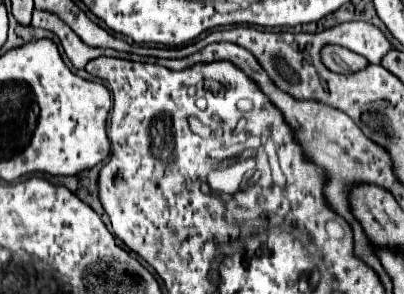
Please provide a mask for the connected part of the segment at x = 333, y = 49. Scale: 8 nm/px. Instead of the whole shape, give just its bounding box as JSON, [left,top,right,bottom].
[320,46,368,74]

